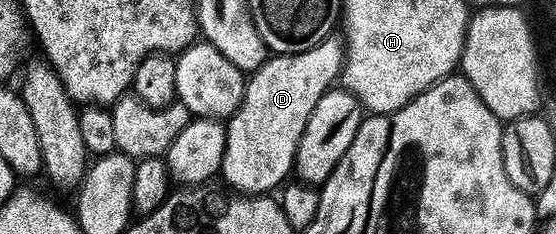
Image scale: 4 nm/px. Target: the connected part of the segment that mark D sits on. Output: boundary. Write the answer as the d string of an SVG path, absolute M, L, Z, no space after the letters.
M329 36L306 52L269 57L247 75L241 104L226 122L226 152L220 165L222 178L233 191L268 194L293 173L296 146L302 140L306 120L320 97L333 89L343 66L343 41Z

